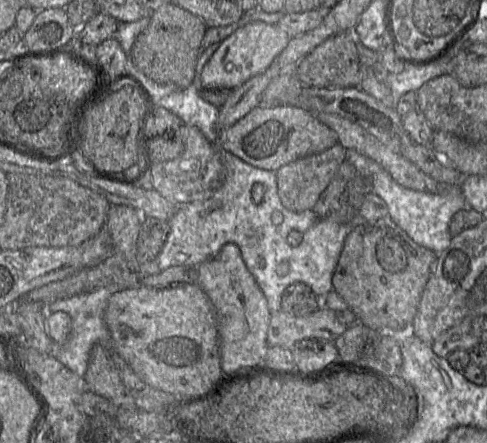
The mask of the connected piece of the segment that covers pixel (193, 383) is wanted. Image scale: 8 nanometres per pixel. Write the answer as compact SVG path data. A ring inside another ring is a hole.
M187 283L169 287L139 285L121 290L109 298L105 322L112 338L112 351L123 358L147 386L174 396L188 397L207 391L223 373L216 311L209 297L198 285Z

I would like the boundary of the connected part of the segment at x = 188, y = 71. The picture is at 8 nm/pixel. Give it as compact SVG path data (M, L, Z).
M167 3L150 13L148 26L136 37L128 51L121 44L127 56L127 77L139 87L148 104L177 94L193 80L199 47L207 27L198 16Z

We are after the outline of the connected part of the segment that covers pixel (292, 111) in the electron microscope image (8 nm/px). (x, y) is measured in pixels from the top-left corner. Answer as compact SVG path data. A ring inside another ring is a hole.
M259 105L224 131L218 145L256 168L276 172L299 158L322 152L338 143L337 134L303 108L287 105Z

